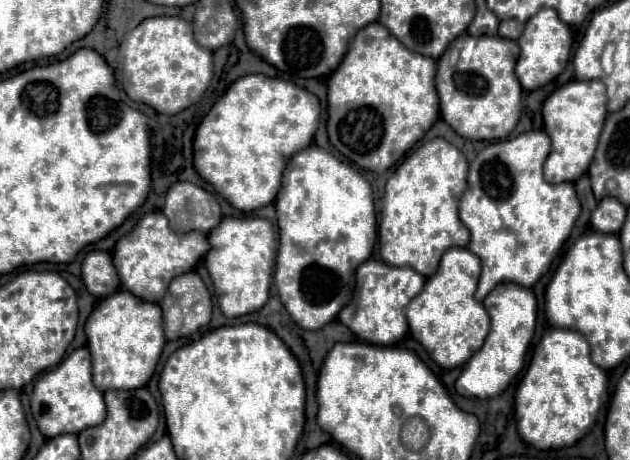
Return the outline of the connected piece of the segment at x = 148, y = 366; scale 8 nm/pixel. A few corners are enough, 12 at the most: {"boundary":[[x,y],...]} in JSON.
{"boundary":[[118,290],[84,330],[98,390],[148,384],[166,344],[158,304]]}

